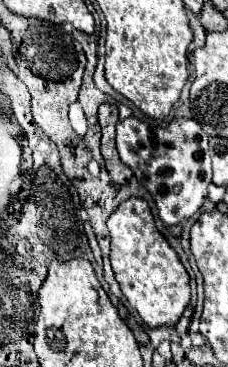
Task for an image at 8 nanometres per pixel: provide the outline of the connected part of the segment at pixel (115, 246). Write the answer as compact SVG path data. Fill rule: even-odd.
M129 197L107 219L111 235L111 267L129 305L149 327L175 325L191 299L189 273L175 249L159 233L145 199Z

